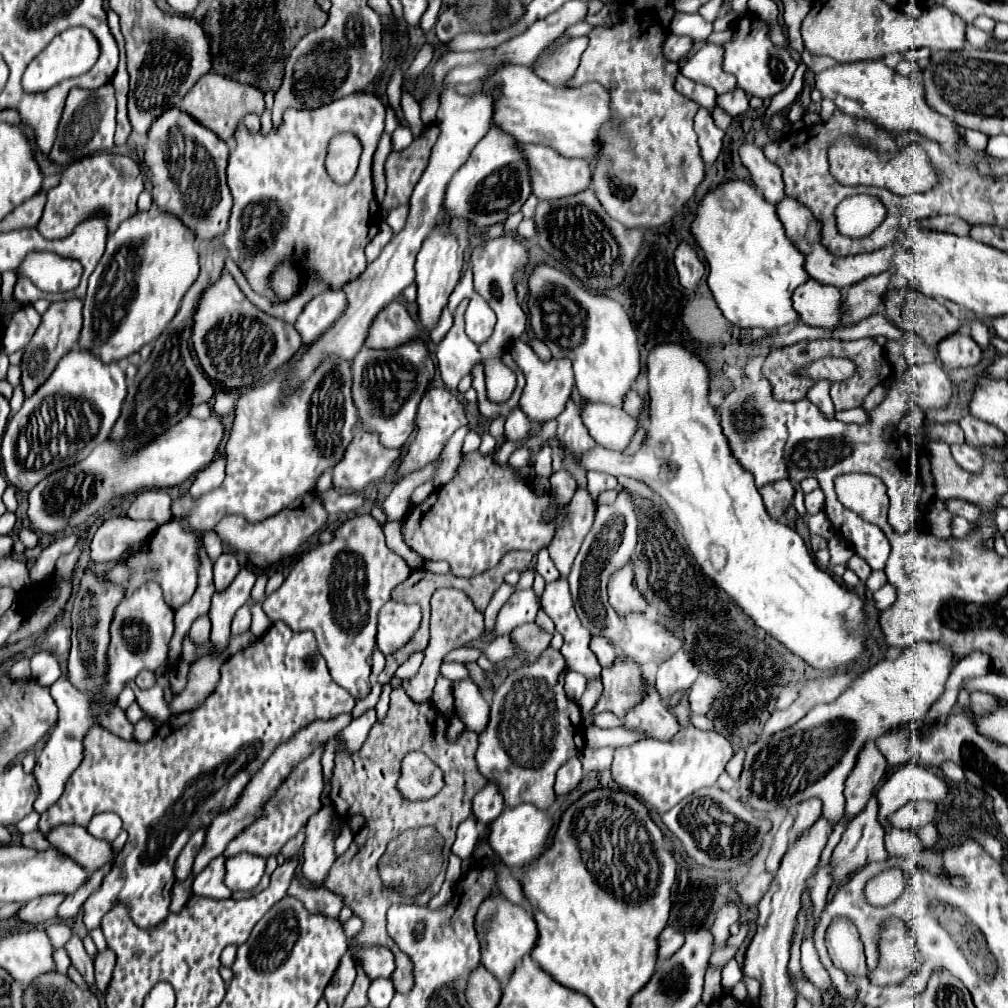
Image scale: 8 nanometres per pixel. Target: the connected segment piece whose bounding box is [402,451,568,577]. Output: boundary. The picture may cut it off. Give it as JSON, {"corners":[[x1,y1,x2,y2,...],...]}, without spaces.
{"corners":[[472,451,462,457,450,483,410,507,402,523,402,537,422,559,448,561,456,577,472,577,496,567,504,553,512,549,538,555,542,547,548,547,568,515,568,505,560,505,554,519,544,521,544,513,554,499,552,493,538,495,512,465,498,465,494,453,482,455,480,451]]}

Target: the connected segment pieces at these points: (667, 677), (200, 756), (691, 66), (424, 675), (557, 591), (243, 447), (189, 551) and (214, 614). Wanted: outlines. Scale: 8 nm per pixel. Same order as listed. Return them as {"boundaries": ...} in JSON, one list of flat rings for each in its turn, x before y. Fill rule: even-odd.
{"boundaries":[[[680,649,670,659,660,663,656,671,656,689,666,701,672,695,664,695,664,693,672,693,672,691,676,693,678,689,688,689,696,681,696,677,698,677,698,667,690,661,688,653]],[[276,621,260,639,244,649,244,653,236,653,222,665,216,689,200,707,168,719,168,727,172,729,170,735,154,735,148,743,140,745,106,733,106,729,90,727,84,737,82,763,70,775,62,797,48,811,44,811,38,821,38,829,48,835,58,825,86,827,96,813,112,811,120,815,124,829,128,831,128,841,124,851,120,851,120,861,104,877,100,889,84,903,84,923,88,931,100,927,104,913,108,913,108,909,112,909,118,901,128,905,132,919,140,927,152,927,164,921,170,907,170,891,176,881,174,861,188,843,190,835,208,825,212,813,230,809,272,751,280,743,288,741,300,727,316,719,332,719,340,713,350,713,352,709,354,697,332,681,326,661,316,649,314,633,296,633,282,621],[310,657,314,657,314,667,308,667,306,663]],[[704,45,690,57,690,61,680,69,680,73,696,83,712,87,718,95,728,93,736,87,736,77,720,69,722,55,724,55,722,45]],[[454,588,438,589,431,598,430,615,430,645,424,651,424,663,420,665,418,673,410,679,404,679,402,687,406,695,432,695,432,685,436,683,436,677,440,675,440,665,444,657,458,647,464,647,466,643,478,639,484,633,484,613,478,611,470,597,462,591],[468,599,468,603,466,603],[468,607,468,609,466,609]],[[558,579,558,581,546,583,544,593,542,593,542,609,544,609,544,613,554,621,556,631,562,633,562,637,564,637,564,645,562,645,560,653,562,653,562,657,566,659,568,669,582,673,588,681,598,679,602,667,600,667,600,663,596,661,596,655,588,649,588,641,590,641,592,635,588,633,588,629,582,627,582,623,580,623,580,619,578,619,578,615,576,615,576,611,574,611,574,603,572,603,572,595,570,595,568,581,566,581,566,579]],[[332,355,332,357,326,357,306,381,298,383,290,395,284,395,286,389,282,383,284,379,288,379,290,375,288,371,280,371,266,383,256,385,244,395,240,395,230,437,226,441,228,463,226,463,224,483,218,489,200,495,198,499,192,499,190,493,174,499,172,517,186,521,202,541,202,533,212,531,224,515,242,515,246,517,248,523,258,523,270,515,280,513,300,495,310,493,314,489,314,481,318,479,318,475,332,469,332,465,340,461,340,457,344,455,344,449,352,441,352,425,356,423,356,405,352,399,350,367,352,367,352,361]],[[168,521,160,525,150,537,148,537,148,551,136,551,126,557,126,567,130,569,130,581,124,591,124,597,130,597,134,589,138,589,146,581,156,581,164,593,164,599,168,605,178,609,190,597,194,595,196,589,196,545,198,539,192,531,186,531,178,521]],[[242,569,236,579,224,589,216,591,212,595,212,605,208,611,208,617,212,621,212,635,210,641,216,645,216,651,222,651,230,637,230,623,234,613,250,599,250,589,256,581,256,575,248,569]]]}

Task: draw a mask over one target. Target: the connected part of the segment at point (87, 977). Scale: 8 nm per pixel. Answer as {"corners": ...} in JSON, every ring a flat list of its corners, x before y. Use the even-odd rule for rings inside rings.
{"corners":[[76,935,68,941,66,951,68,951,70,959,72,959,72,965,80,971,86,987,92,989,92,987,96,985,96,981,94,981,94,965,92,965,90,955,88,955,88,953,84,951,84,947,82,947,82,941,80,941]]}

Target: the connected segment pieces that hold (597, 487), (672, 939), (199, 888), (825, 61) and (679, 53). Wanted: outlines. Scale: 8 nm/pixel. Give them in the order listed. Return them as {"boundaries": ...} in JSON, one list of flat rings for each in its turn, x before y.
{"boundaries":[[[588,471,588,473,586,473,586,477,588,477,588,489,590,489,590,493,592,493,592,497,594,497,594,499,598,497,598,493,600,493,602,489,618,487,616,477,612,477,612,475,608,475,608,473]],[[666,927,664,933,660,935,660,949,658,949,660,961,672,957,682,945,684,945,684,931,674,929,674,927]],[[224,855,212,859,204,871,200,871,194,879,194,893,202,893,204,897,214,897,214,899,228,899,232,891,224,885]],[[807,50,803,51,801,58,804,60,807,70,811,72,813,71,814,73,827,69,827,67,833,67,837,64,837,62,830,57,816,57]],[[666,33,666,41,662,45,662,53,666,59,678,63,690,49,694,47,692,37,686,35,674,35,674,33]]]}

